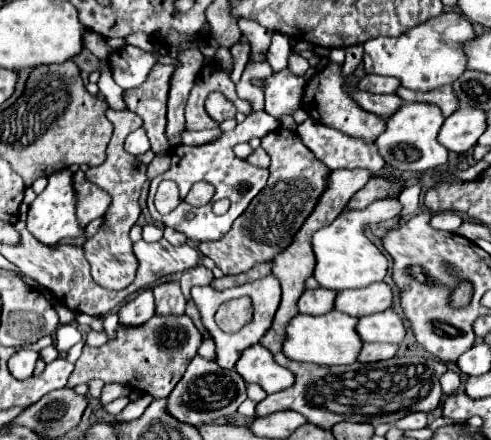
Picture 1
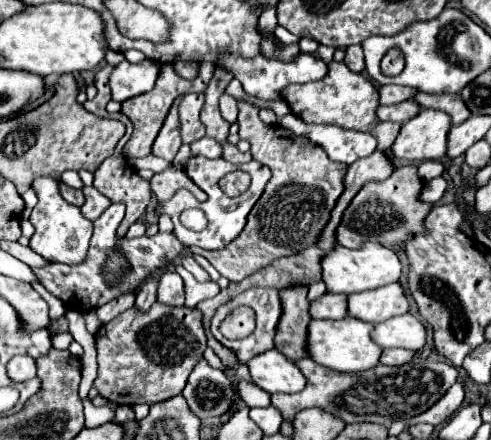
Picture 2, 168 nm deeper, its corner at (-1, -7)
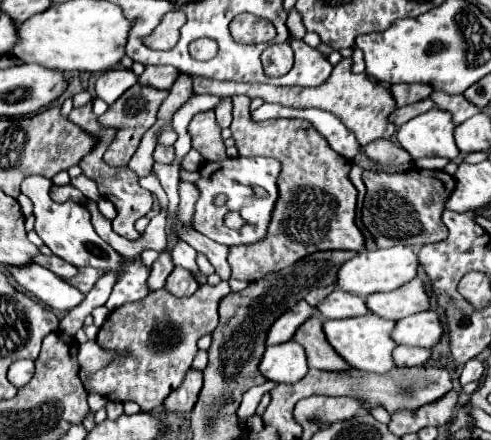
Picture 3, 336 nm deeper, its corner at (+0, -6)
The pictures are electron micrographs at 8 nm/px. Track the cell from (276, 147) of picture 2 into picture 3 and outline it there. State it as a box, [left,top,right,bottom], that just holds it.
[229,96,365,282]

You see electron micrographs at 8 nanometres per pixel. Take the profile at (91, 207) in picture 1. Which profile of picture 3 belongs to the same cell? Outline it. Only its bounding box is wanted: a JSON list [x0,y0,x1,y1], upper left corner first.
[71,176,101,202]

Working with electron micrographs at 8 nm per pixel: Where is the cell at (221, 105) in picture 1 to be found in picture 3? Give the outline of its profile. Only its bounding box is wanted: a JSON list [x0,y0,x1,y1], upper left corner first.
[187,112,227,162]

